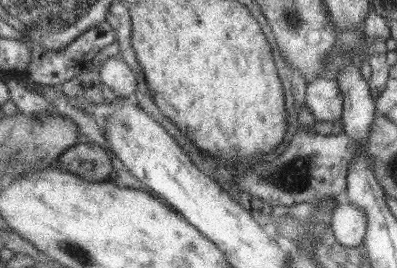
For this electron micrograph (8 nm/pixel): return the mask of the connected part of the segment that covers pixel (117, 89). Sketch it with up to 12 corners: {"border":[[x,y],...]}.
{"border":[[115,56],[100,63],[94,77],[115,96],[132,98],[133,71]]}

